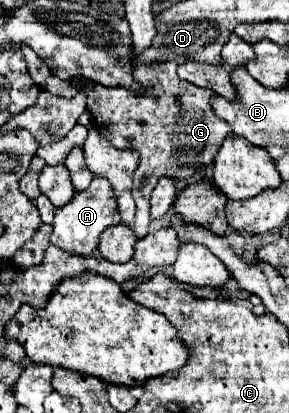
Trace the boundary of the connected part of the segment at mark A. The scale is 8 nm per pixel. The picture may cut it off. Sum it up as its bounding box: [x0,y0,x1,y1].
[51,177,121,255]

